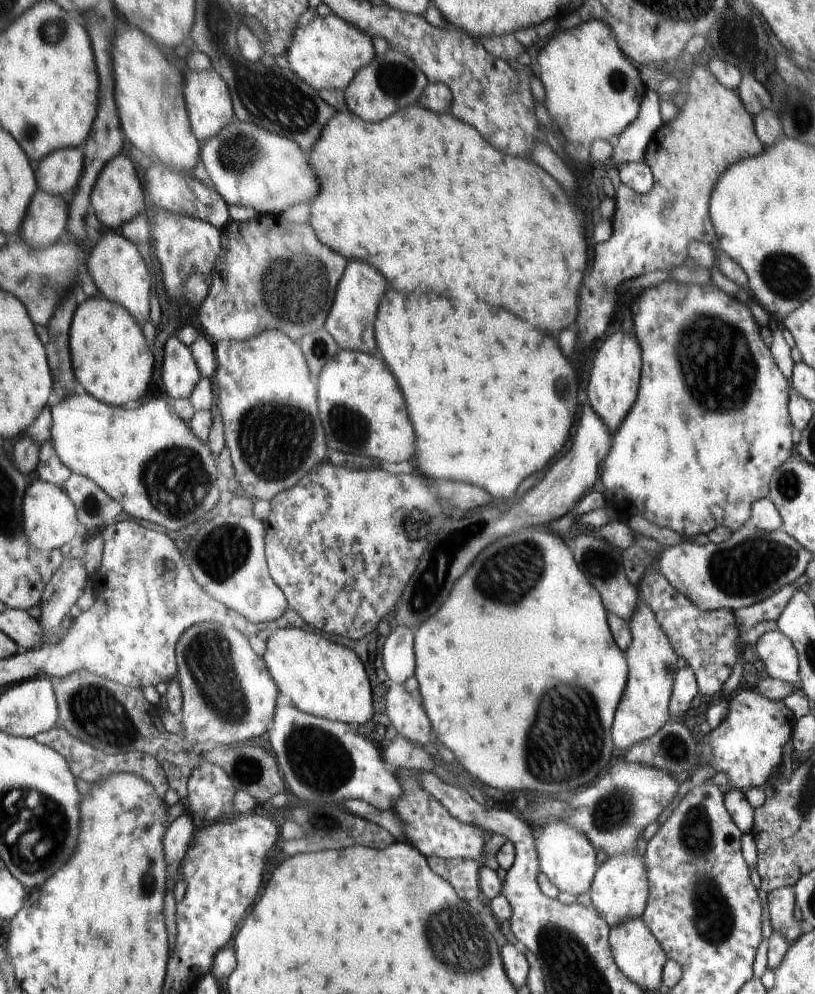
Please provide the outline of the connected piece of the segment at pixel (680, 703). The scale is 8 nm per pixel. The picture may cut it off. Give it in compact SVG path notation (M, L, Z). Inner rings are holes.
M688 666L679 669L675 675L669 700L669 712L672 719L682 720L690 707L690 702L698 694L700 692L693 670Z

